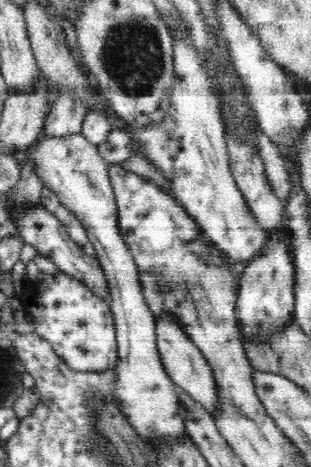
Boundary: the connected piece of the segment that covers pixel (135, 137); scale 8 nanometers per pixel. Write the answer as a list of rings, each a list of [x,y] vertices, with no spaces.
[[[182,19],[178,21],[180,33],[174,37],[173,107],[166,119],[153,129],[112,129],[106,141],[97,145],[98,153],[109,165],[119,165],[131,155],[144,152],[159,173],[162,171],[174,198],[195,219],[203,235],[233,260],[246,265],[265,246],[268,234],[257,225],[232,176],[215,83],[191,40],[190,26]]]

